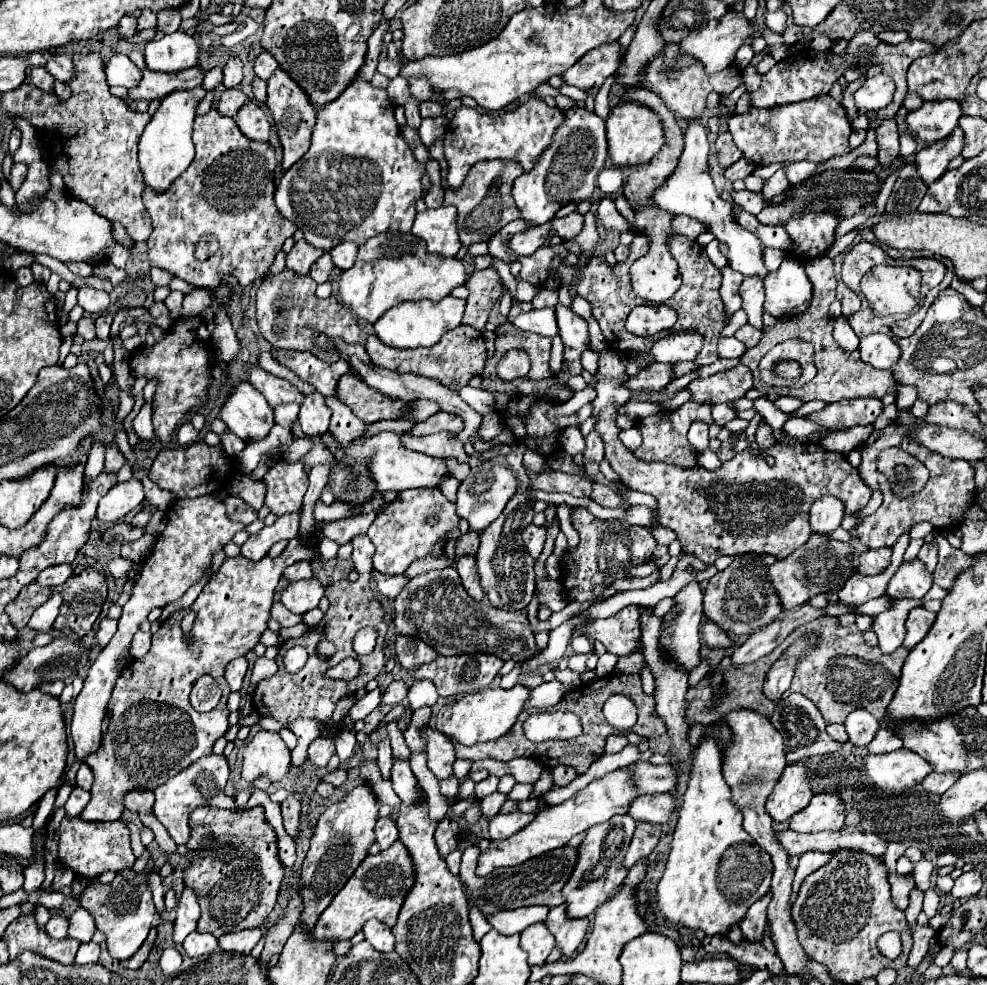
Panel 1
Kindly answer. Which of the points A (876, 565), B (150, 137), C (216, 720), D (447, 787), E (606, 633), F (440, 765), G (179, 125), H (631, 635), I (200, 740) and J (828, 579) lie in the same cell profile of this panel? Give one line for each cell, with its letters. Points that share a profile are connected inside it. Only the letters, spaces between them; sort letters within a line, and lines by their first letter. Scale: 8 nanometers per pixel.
A
B G
C I
D
E H
F
J

